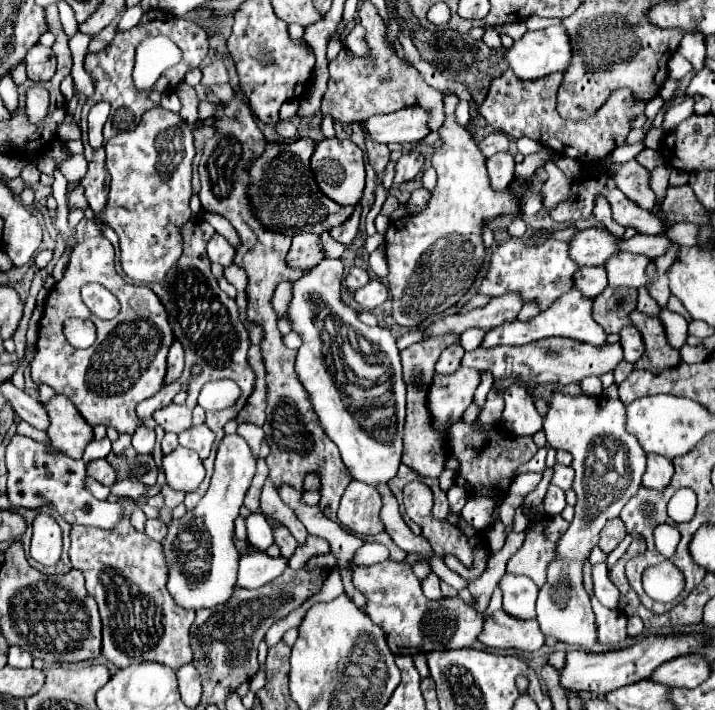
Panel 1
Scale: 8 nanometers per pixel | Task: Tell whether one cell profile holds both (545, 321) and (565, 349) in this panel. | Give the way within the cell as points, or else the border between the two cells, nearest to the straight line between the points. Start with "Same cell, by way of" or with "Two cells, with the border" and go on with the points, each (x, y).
Two cells, with the border (481, 347), (495, 348), (501, 345), (525, 346), (526, 344), (551, 337), (571, 338), (572, 340), (592, 344), (592, 346), (605, 345)

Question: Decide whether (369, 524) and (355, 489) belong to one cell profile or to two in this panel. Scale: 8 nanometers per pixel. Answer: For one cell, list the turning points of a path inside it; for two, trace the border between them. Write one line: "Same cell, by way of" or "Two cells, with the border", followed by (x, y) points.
Same cell, by way of (365, 503)

